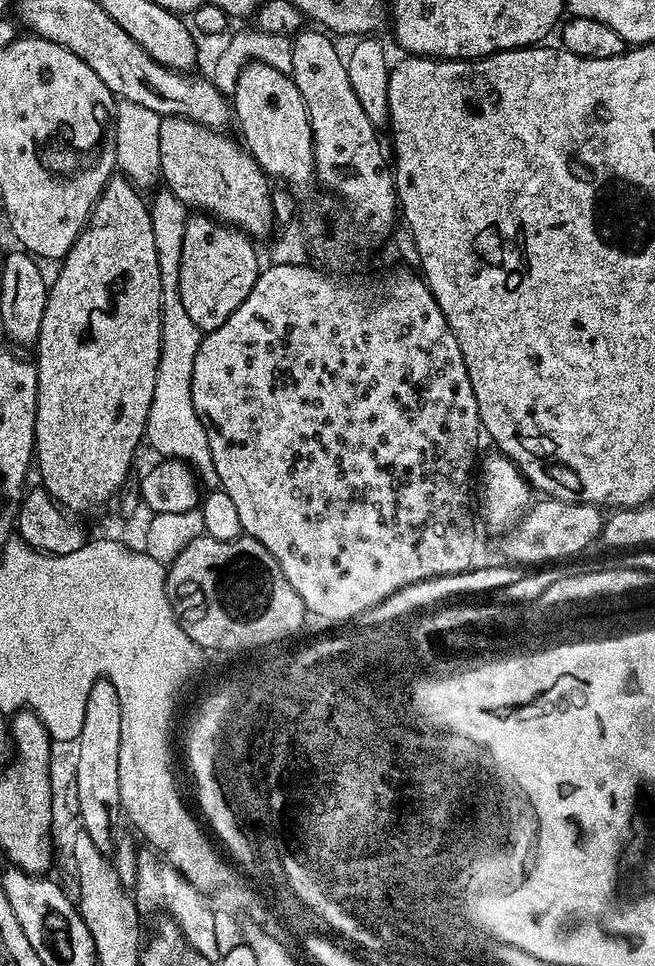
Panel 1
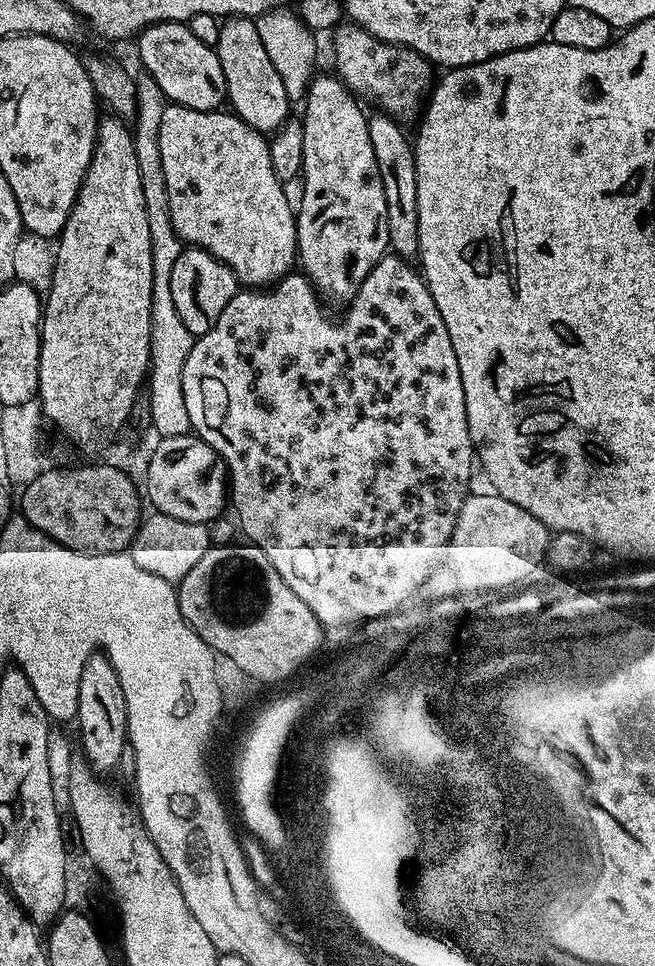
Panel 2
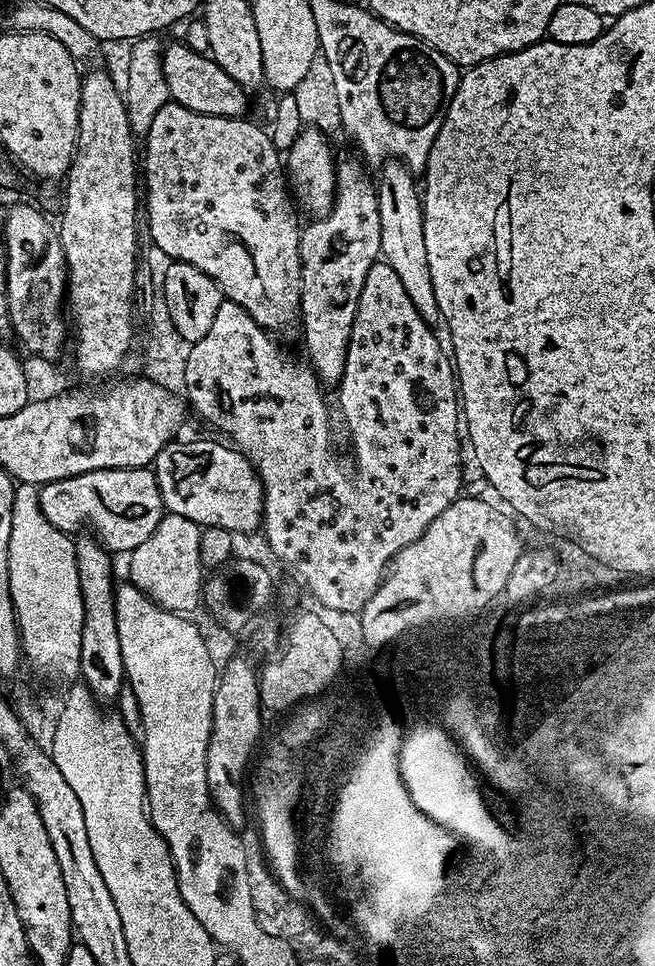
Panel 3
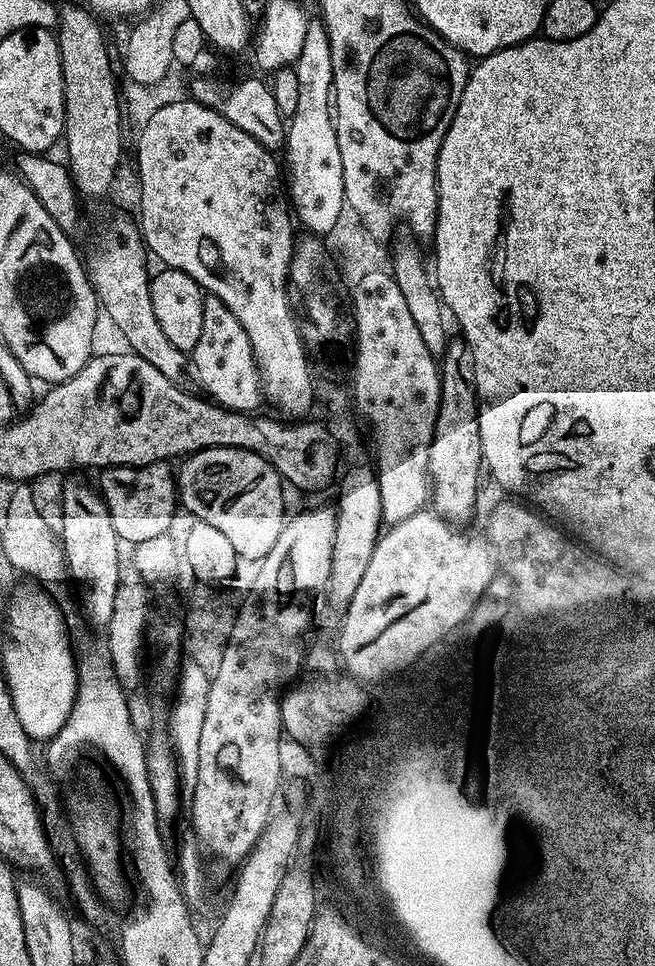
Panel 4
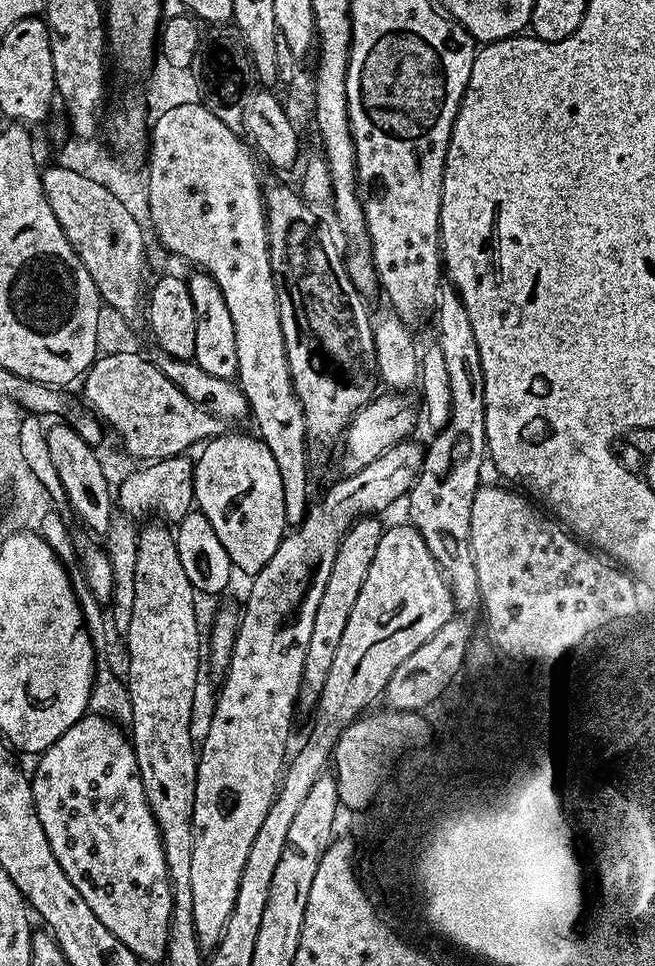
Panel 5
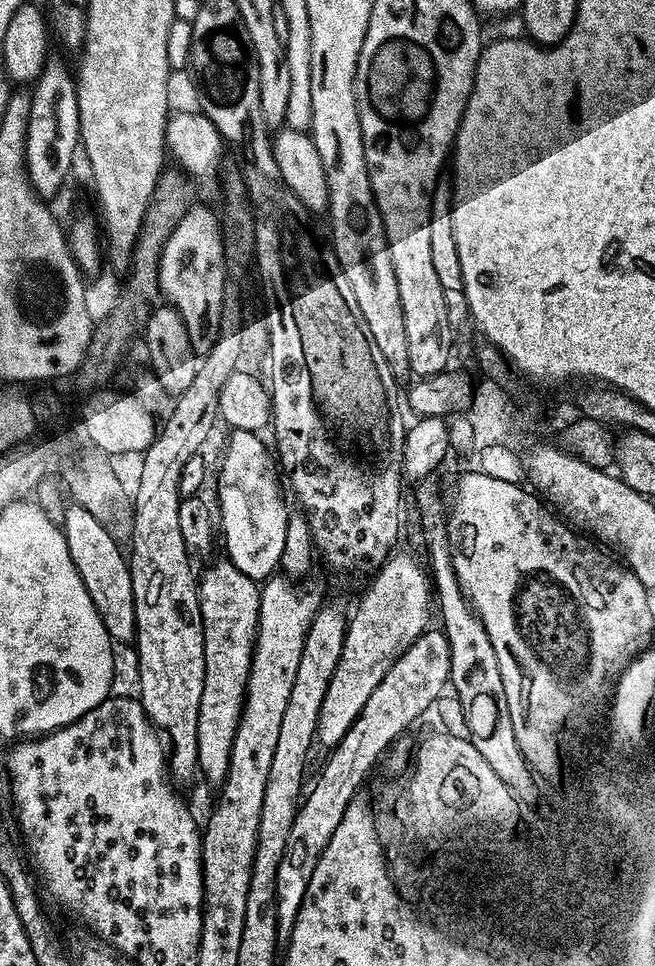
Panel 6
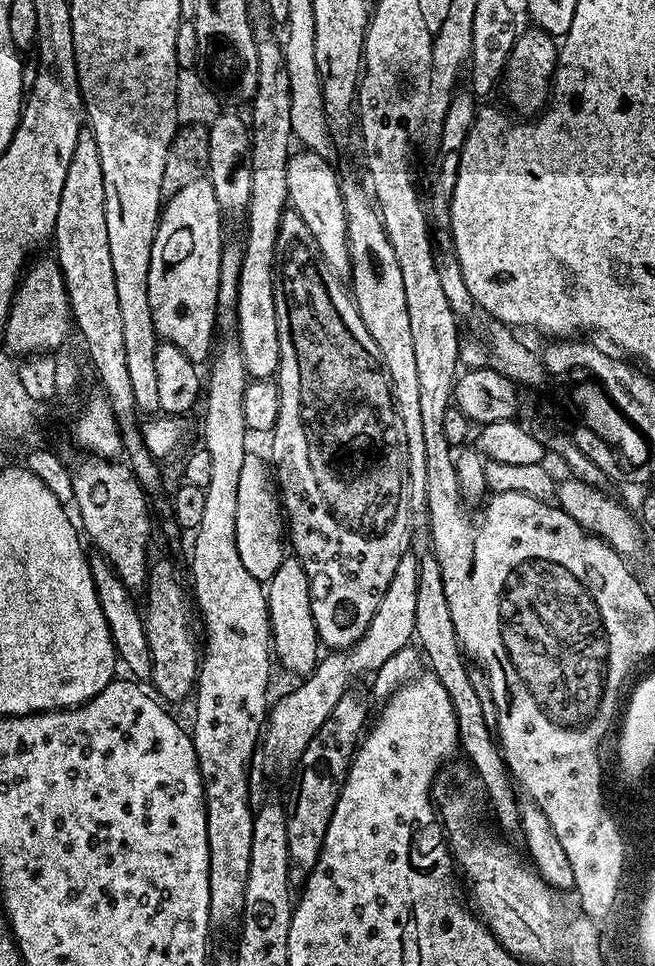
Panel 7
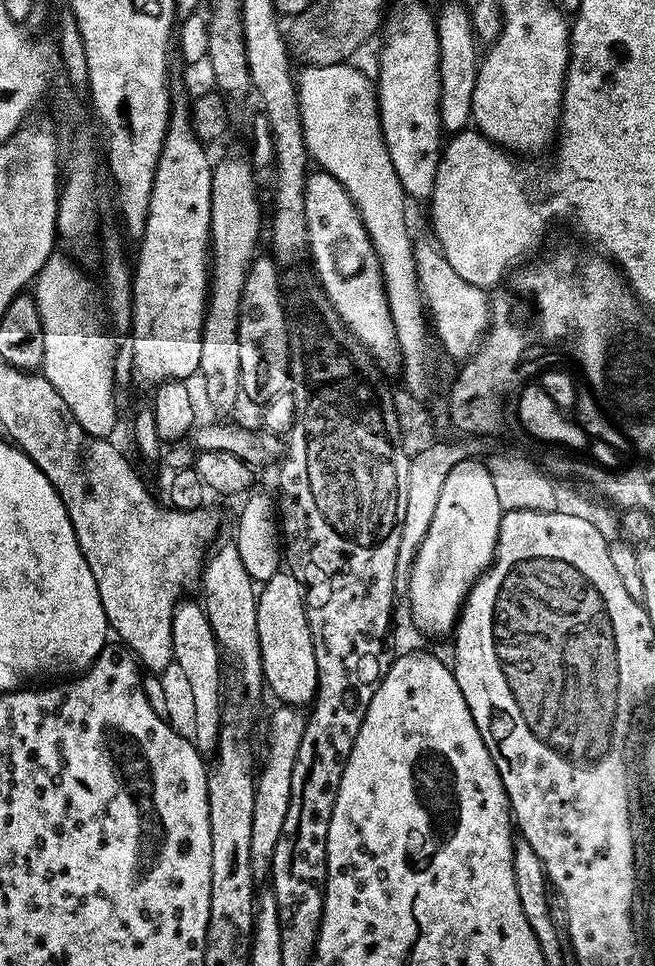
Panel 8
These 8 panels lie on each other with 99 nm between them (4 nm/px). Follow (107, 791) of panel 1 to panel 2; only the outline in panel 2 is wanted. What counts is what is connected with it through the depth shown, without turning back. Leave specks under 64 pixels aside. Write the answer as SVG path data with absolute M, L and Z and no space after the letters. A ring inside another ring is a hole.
M102 652L93 653L82 670L76 724L80 726L82 748L89 767L100 774L110 771L119 762L123 752L126 752L128 707L117 671Z

